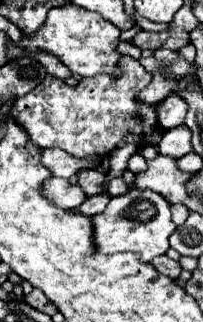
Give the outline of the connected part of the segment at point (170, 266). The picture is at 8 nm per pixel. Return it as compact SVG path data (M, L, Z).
M166 255L152 259L152 265L154 265L154 269L156 269L156 271L160 271L162 275L166 275L166 277L172 277L172 279L178 279L178 275L180 275L180 271L182 271L180 263L178 263L178 261L172 261L172 259L168 259Z

